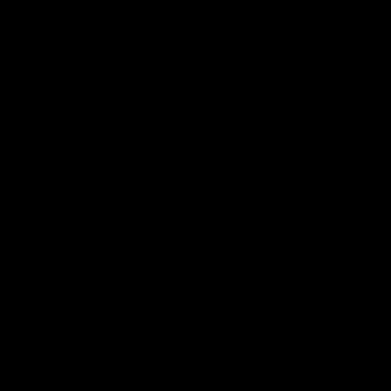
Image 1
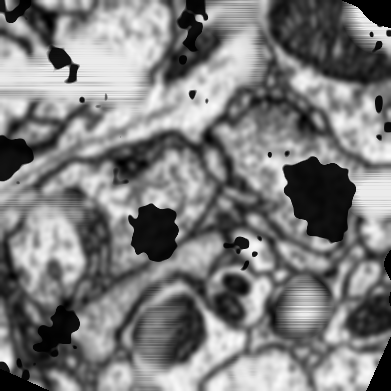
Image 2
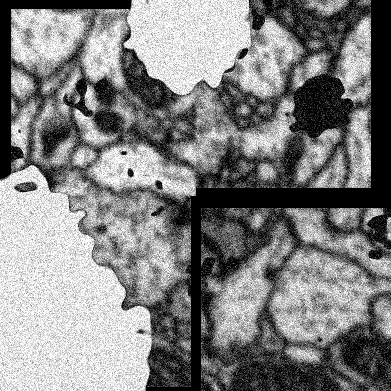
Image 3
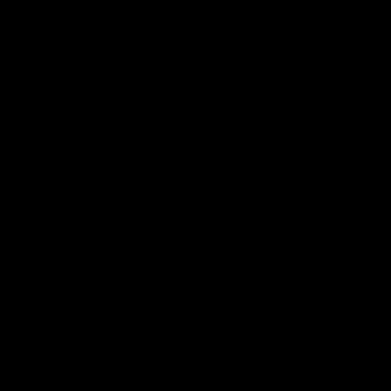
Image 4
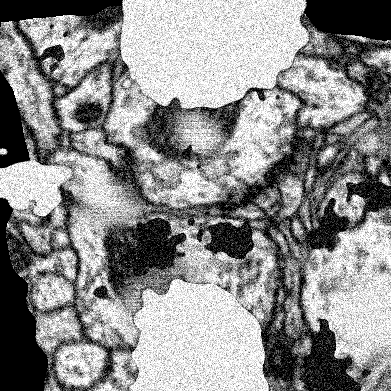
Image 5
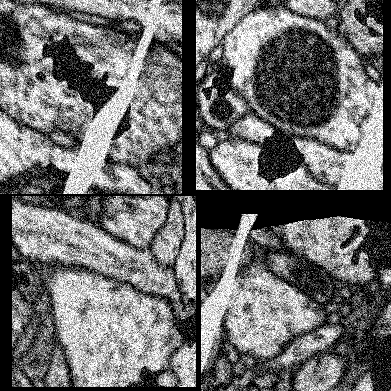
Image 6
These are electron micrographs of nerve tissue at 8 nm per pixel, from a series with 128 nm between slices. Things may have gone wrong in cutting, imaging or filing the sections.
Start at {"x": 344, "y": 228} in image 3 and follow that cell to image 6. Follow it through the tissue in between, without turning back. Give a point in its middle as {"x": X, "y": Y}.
{"x": 168, "y": 245}

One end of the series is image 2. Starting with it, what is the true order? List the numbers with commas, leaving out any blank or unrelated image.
2, 3, 6, 5

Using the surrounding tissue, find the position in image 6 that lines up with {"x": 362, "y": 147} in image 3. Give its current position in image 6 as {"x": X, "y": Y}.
{"x": 191, "y": 219}

